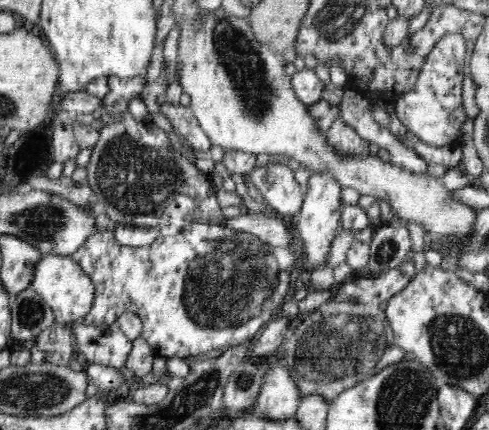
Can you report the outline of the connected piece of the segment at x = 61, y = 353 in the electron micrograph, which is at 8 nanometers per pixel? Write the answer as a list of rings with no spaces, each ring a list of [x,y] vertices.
[[[56,323],[34,339],[40,351],[46,353],[47,362],[68,366],[77,357],[72,327]]]

